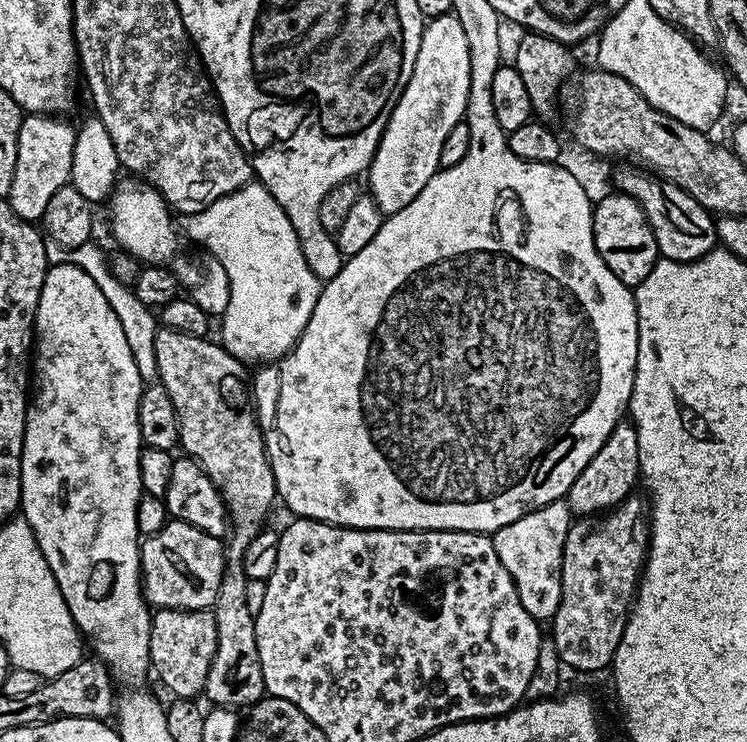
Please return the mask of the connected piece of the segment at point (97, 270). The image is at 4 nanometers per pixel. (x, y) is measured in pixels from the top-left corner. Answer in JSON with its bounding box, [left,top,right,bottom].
[47,241,159,382]

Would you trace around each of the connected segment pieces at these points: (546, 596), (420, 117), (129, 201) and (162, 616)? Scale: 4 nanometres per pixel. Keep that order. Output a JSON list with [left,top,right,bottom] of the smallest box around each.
[[491,500,574,622],[366,14,470,214],[110,179,182,265],[149,609,217,699]]

